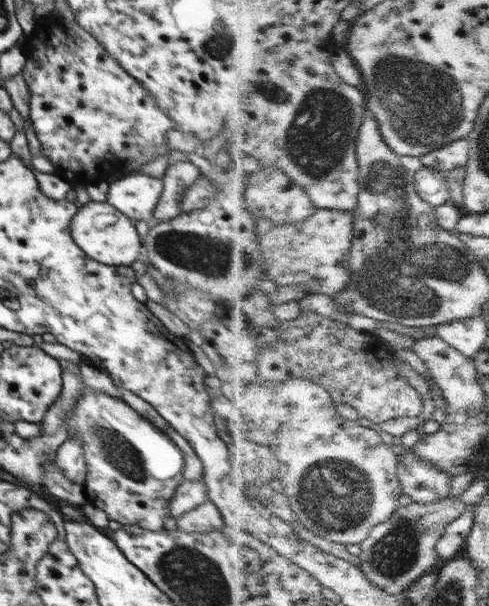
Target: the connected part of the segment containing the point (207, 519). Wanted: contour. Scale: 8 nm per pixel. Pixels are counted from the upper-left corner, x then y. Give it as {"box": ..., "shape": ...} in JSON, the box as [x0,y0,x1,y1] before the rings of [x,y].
{"box":[172,500,225,532],"shape":[[[206,500],[199,507],[192,509],[189,513],[183,514],[172,524],[178,531],[210,532],[222,529],[225,526],[219,510]]]}

